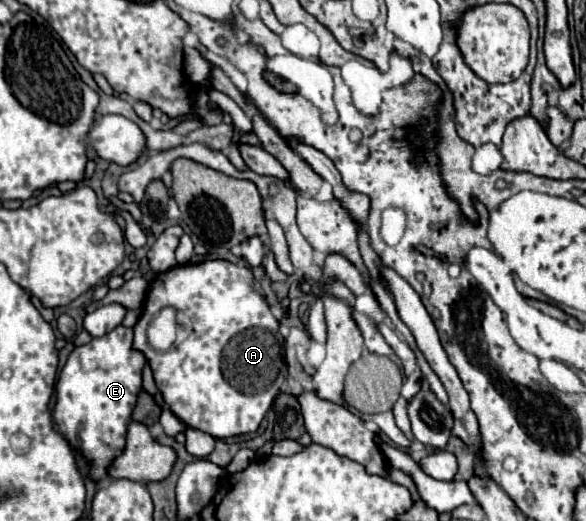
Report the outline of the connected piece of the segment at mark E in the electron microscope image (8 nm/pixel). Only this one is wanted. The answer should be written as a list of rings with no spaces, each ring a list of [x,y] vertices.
[[[115,327],[111,333],[93,339],[83,347],[75,347],[69,355],[61,375],[57,379],[57,403],[53,409],[53,421],[57,431],[71,443],[73,449],[81,451],[87,459],[91,459],[91,479],[99,479],[107,475],[107,465],[123,451],[125,447],[125,427],[129,423],[131,411],[137,403],[137,393],[141,393],[141,371],[145,367],[145,357],[133,349],[133,329]]]

